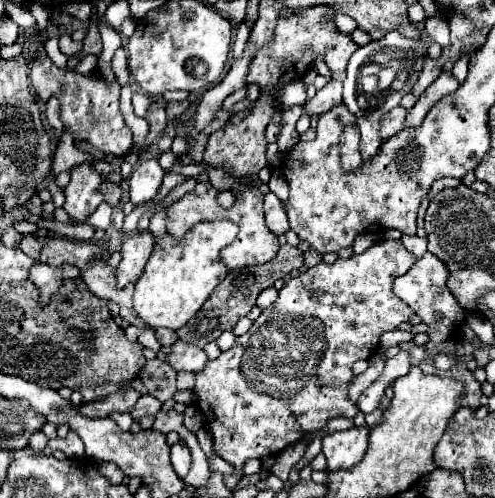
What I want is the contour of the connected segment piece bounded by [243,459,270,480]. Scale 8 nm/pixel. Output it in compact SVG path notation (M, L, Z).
M251 459L247 461L244 465L243 472L245 475L259 473L262 480L266 479L270 474L270 470L263 468L260 459Z

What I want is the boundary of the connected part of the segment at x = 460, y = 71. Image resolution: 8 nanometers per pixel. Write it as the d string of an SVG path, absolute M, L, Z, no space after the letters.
M478 49L473 51L473 53L471 53L471 55L463 56L459 61L454 63L452 73L457 78L457 80L459 81L460 84L463 84L467 77L468 61L469 61L470 57L473 56L477 51L478 51Z

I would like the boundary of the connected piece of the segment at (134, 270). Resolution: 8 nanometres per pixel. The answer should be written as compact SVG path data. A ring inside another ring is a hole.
M133 233L125 237L125 241L121 243L121 263L117 267L119 289L127 287L129 283L137 283L137 279L145 271L151 251L153 251L153 235Z

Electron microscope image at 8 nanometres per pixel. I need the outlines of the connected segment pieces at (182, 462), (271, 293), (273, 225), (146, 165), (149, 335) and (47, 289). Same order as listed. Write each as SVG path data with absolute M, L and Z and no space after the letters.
M177 441L171 447L171 463L173 463L175 473L183 479L187 475L189 467L191 467L191 453L189 453L189 447L183 441Z
M269 287L267 291L263 291L263 293L257 297L257 307L261 307L261 309L271 307L271 305L277 301L277 295L279 295L279 291L277 291L275 287Z
M275 193L265 195L265 219L267 219L267 227L275 235L285 235L289 231L283 201L279 201L279 197Z
M155 159L141 161L133 169L131 179L129 179L129 199L131 199L133 207L153 201L155 195L159 193L163 177L165 177L165 173Z
M127 327L125 329L125 335L131 339L131 341L137 341L139 345L143 345L144 348L151 349L158 353L161 349L161 344L156 338L154 329L137 329L137 327Z
M35 263L31 269L31 281L39 289L39 305L47 307L53 293L63 285L63 269Z

